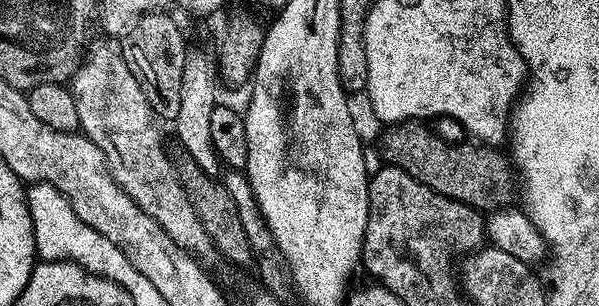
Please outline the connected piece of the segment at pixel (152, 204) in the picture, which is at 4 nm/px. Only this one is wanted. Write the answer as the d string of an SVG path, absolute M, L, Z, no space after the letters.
M95 51L80 62L69 79L73 101L77 101L79 131L86 135L101 153L117 185L135 204L174 241L181 250L204 268L211 269L217 260L213 241L205 233L205 225L197 217L187 190L183 188L180 168L175 167L167 147L163 144L160 124L142 91L142 83L127 68L122 54Z

